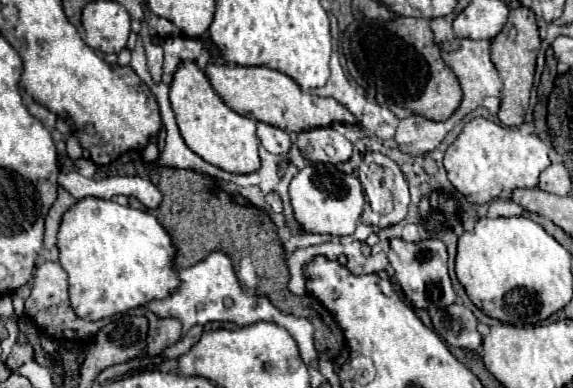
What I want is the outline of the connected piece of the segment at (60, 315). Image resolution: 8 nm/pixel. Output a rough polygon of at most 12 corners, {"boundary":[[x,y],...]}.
{"boundary":[[58,262],[36,268],[24,312],[46,336],[90,340],[106,326],[74,314]]}

